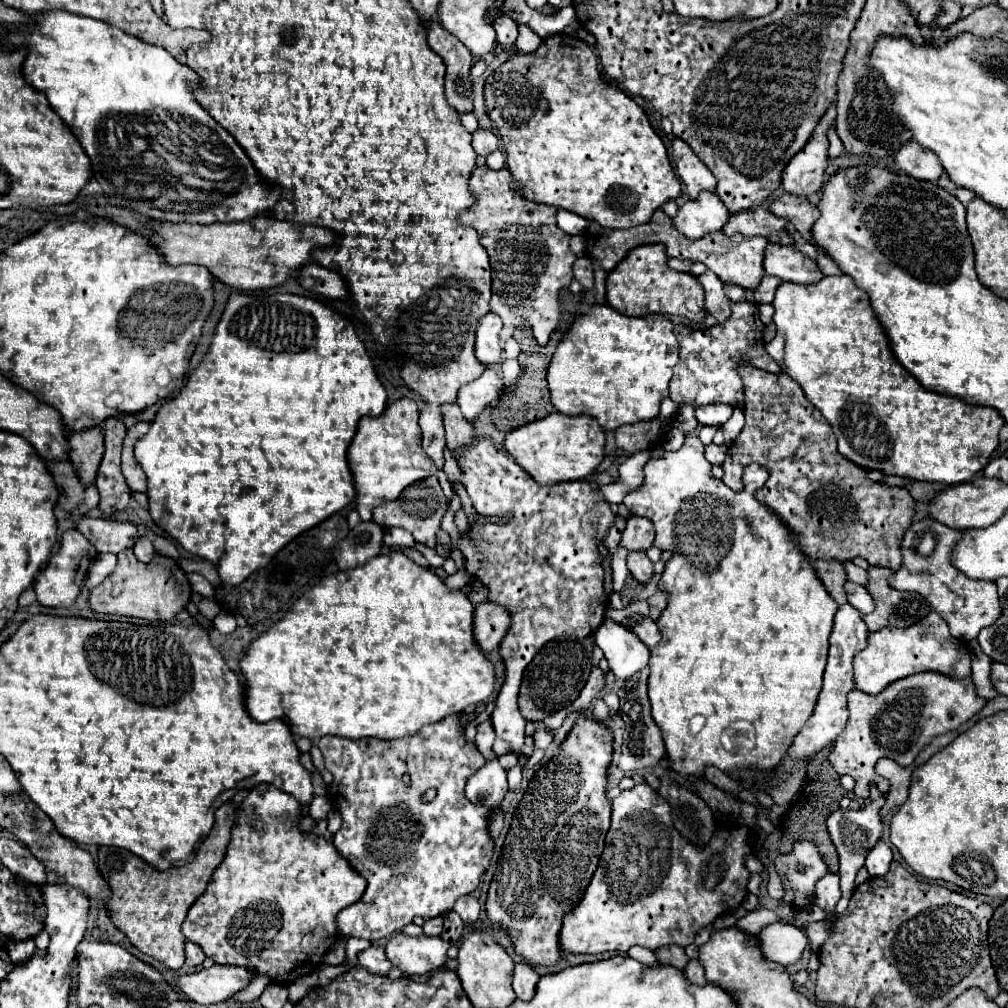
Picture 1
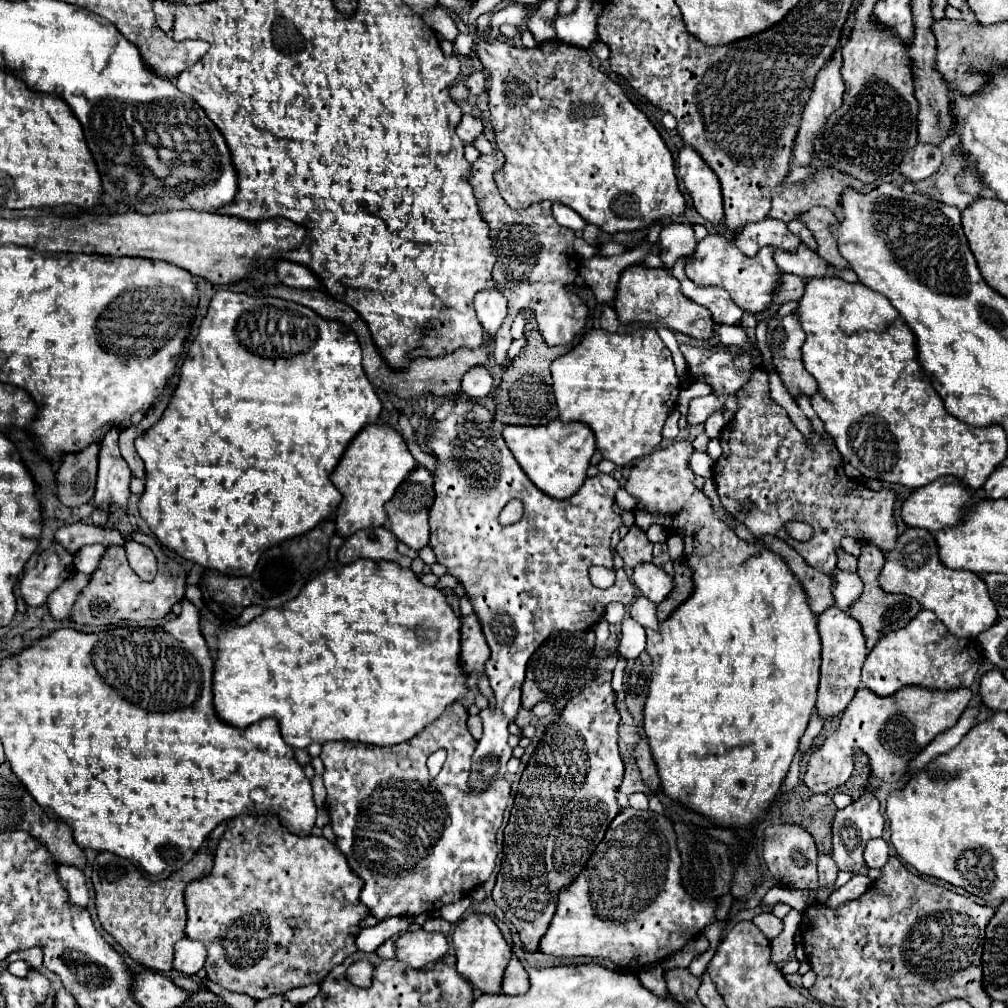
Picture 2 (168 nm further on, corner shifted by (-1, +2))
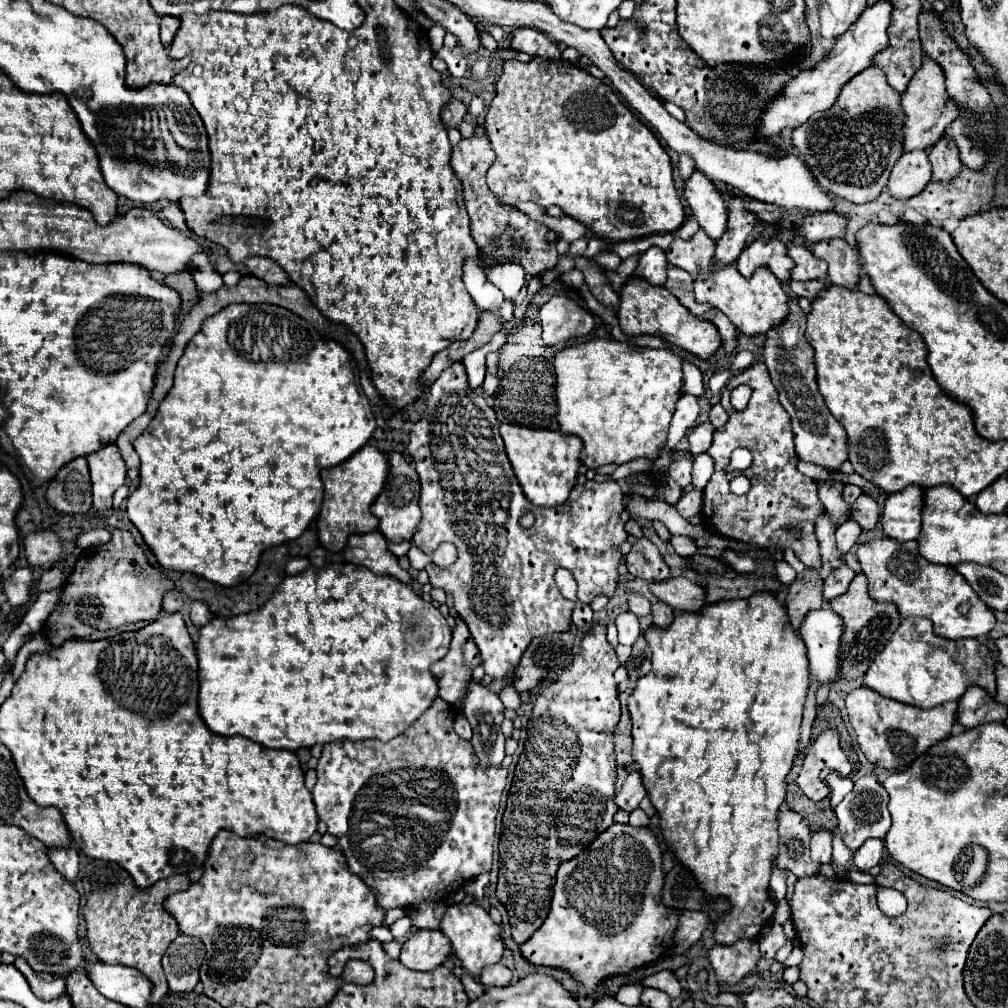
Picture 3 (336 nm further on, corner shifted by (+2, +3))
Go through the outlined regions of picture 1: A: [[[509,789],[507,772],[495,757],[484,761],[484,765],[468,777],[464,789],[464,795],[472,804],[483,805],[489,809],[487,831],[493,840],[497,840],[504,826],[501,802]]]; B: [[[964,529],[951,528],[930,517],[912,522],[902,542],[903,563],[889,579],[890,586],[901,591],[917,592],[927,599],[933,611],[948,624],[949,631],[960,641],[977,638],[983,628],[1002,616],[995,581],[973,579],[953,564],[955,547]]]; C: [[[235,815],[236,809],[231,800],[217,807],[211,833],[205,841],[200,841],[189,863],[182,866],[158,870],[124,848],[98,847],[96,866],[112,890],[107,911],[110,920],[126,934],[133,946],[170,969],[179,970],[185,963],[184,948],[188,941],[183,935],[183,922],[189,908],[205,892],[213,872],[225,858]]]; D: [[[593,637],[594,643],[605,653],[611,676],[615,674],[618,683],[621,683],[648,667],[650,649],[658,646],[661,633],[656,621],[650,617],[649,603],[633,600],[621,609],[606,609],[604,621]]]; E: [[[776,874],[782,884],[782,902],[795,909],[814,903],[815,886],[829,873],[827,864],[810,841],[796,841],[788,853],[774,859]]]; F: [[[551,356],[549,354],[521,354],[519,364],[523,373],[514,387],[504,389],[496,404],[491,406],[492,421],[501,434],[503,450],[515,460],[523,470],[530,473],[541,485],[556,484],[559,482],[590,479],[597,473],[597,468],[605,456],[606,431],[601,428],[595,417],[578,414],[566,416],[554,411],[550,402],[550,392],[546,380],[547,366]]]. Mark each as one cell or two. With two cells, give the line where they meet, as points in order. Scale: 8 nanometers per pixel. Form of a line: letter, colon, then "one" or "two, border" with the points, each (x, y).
A: one
B: one
C: one
D: two, border (604, 619), (609, 618), (623, 625), (649, 649)
E: one
F: two, border (553, 411), (538, 419), (524, 423), (502, 436)

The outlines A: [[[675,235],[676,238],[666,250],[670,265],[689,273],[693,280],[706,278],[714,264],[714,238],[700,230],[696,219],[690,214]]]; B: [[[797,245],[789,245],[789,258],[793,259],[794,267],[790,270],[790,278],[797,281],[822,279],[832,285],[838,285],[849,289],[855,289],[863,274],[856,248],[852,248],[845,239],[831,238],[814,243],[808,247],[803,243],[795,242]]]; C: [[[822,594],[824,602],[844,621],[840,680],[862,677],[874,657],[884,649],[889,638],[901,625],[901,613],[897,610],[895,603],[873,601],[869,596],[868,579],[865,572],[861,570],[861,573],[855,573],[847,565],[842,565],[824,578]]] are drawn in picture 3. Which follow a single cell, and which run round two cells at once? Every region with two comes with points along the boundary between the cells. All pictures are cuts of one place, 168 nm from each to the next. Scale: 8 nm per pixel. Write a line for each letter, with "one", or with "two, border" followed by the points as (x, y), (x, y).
A: two, border (699, 230), (689, 239), (676, 236)
B: two, border (811, 247), (812, 254), (825, 262), (827, 266), (827, 279)
C: two, border (856, 573), (846, 591), (826, 603)

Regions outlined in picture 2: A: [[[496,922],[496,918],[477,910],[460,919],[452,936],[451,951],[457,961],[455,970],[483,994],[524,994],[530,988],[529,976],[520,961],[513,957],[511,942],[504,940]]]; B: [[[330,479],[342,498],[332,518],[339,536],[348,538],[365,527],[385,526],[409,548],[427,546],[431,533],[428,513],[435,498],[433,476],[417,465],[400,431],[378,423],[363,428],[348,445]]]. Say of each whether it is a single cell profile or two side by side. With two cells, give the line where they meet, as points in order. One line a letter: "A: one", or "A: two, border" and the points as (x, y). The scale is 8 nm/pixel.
A: two, border (512, 956), (505, 965), (501, 977), (501, 992)
B: two, border (417, 465), (403, 479), (395, 489), (392, 497), (383, 506), (386, 515), (384, 525)

